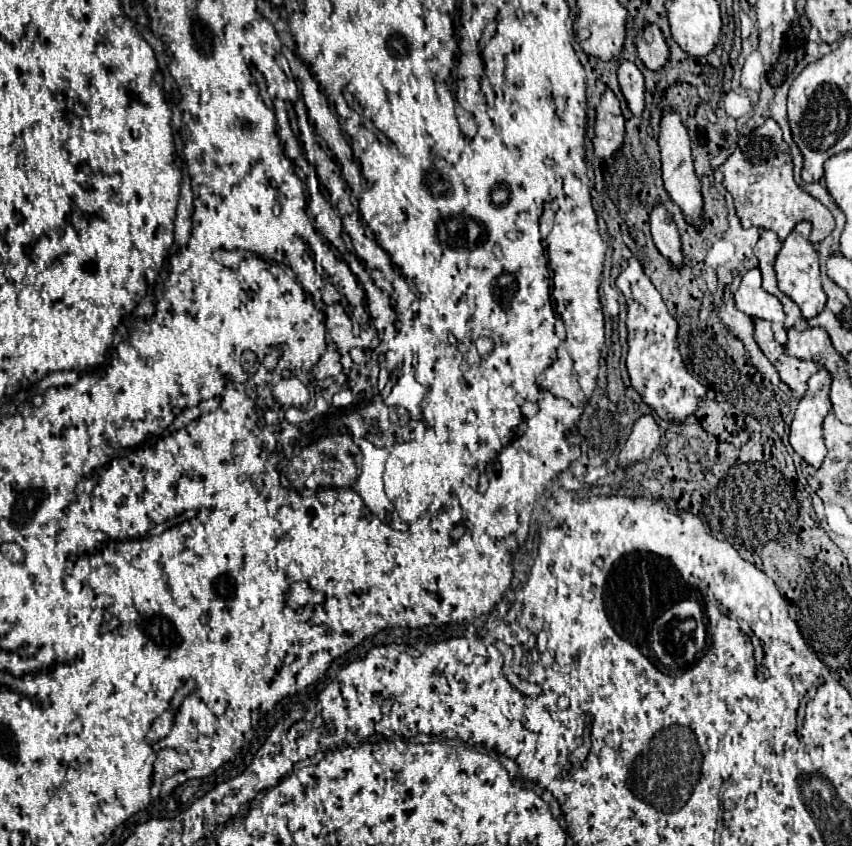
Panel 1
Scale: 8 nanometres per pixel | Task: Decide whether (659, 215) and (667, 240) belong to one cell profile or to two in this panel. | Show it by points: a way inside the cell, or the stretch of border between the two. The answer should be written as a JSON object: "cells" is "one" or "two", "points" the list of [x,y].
{"cells":"one","points":[[659,228]]}

